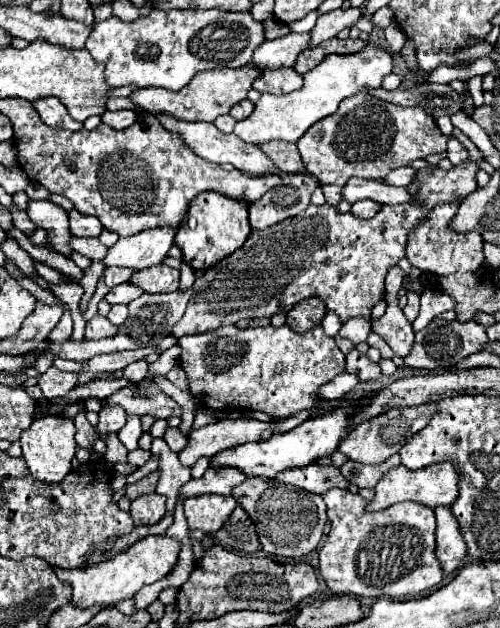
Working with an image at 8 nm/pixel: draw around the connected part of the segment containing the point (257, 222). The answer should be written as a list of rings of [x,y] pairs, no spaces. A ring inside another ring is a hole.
[[[307,173],[285,175],[281,183],[269,189],[259,201],[249,205],[249,223],[253,229],[265,229],[283,219],[295,217],[311,203],[311,193],[319,181]]]

